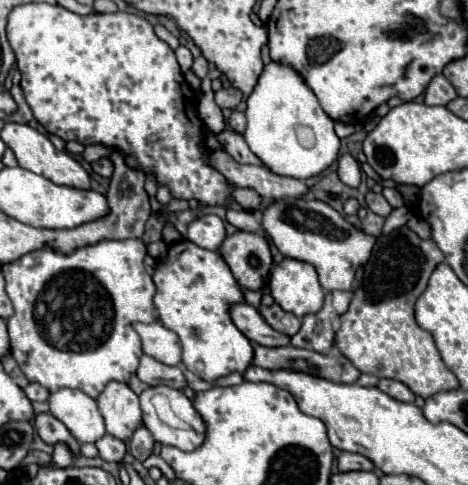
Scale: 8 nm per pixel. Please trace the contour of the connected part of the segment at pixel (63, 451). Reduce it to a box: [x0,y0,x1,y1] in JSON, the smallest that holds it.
[51,444,73,468]

